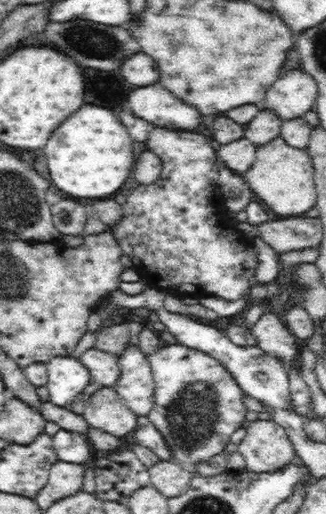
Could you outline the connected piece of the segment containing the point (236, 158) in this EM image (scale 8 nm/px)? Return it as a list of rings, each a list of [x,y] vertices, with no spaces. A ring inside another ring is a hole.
[[[245,137],[236,139],[232,143],[215,145],[217,157],[223,161],[226,167],[238,175],[243,176],[254,161],[256,145]]]

